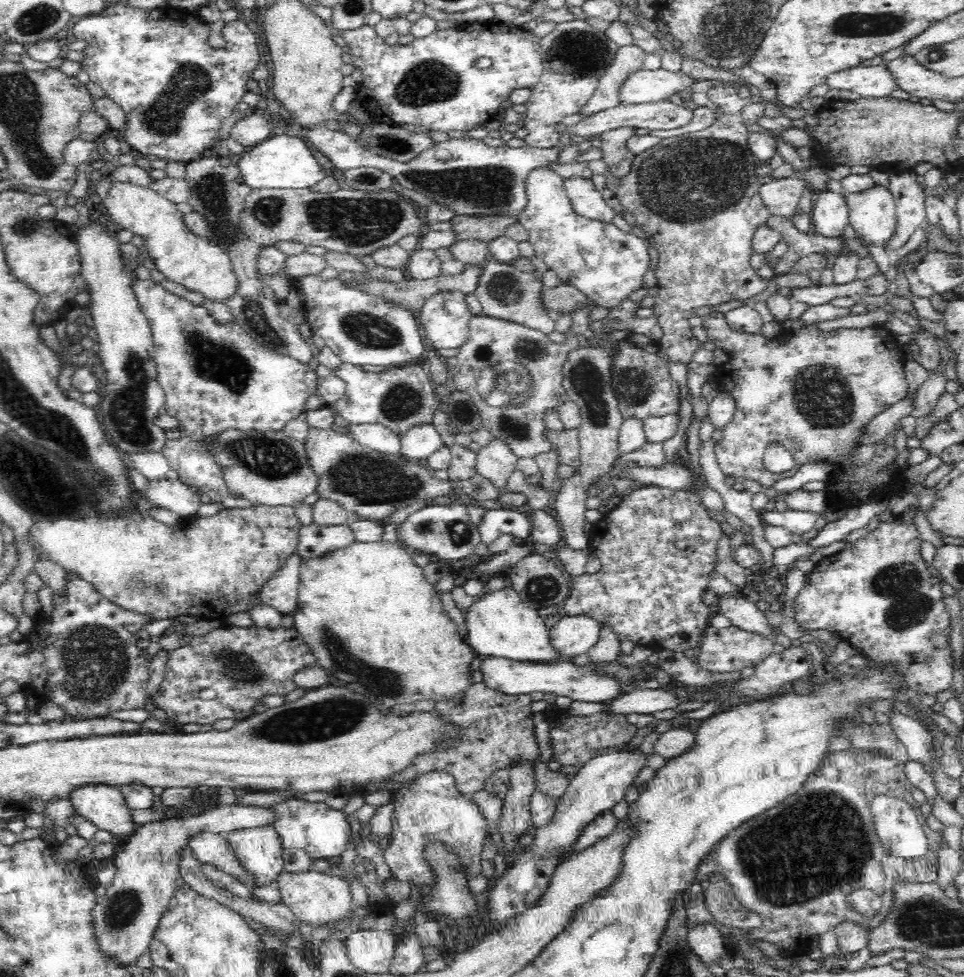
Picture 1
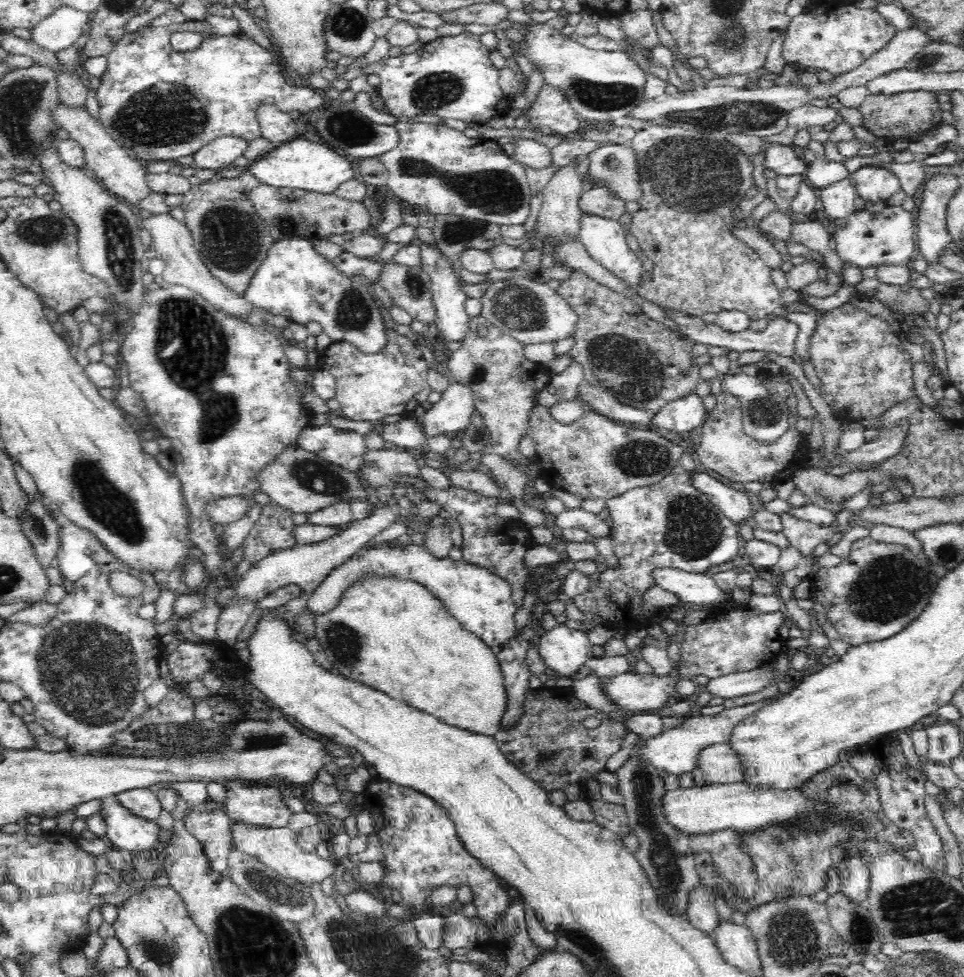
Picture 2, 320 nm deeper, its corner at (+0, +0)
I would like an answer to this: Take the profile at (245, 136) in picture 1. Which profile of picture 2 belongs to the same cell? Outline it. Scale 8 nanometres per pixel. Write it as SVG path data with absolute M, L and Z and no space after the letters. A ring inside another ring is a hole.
M222 136L206 144L193 157L197 169L222 170L243 156L249 141L240 136Z

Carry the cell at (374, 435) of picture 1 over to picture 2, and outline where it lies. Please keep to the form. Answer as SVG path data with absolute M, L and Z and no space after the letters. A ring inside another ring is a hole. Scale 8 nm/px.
M402 416L399 422L386 424L379 432L387 447L400 448L420 452L426 443L426 438L421 428L409 420L408 416Z

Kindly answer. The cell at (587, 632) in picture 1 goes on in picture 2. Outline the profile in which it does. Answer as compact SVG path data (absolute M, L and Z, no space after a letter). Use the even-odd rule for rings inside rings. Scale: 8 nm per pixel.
M559 624L545 631L538 644L546 664L562 677L577 677L591 657L592 644L586 632Z

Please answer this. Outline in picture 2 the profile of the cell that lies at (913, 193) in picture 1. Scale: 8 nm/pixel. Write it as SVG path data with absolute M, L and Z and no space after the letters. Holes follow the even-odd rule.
M886 205L880 212L871 214L865 209L856 211L846 218L846 225L838 228L834 234L835 252L846 266L860 270L881 265L911 266L915 256L915 228L912 212L902 206Z

